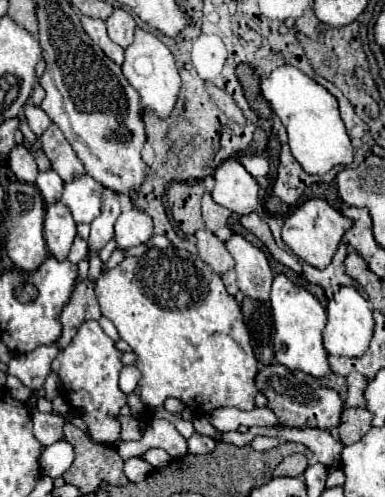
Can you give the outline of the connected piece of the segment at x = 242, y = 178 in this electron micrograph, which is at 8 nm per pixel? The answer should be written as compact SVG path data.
M238 158L224 160L216 172L216 186L212 190L212 198L238 214L250 214L258 206L258 182L246 172Z

